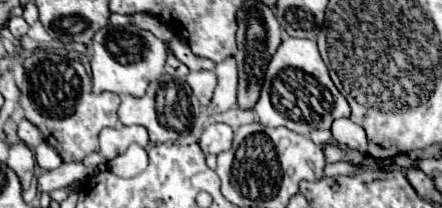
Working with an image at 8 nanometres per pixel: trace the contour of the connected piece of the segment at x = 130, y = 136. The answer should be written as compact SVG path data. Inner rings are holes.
M117 126L117 128L105 128L99 134L99 144L101 144L101 154L107 160L113 160L115 156L123 154L129 144L139 144L139 146L147 146L149 138L145 128L141 126Z

